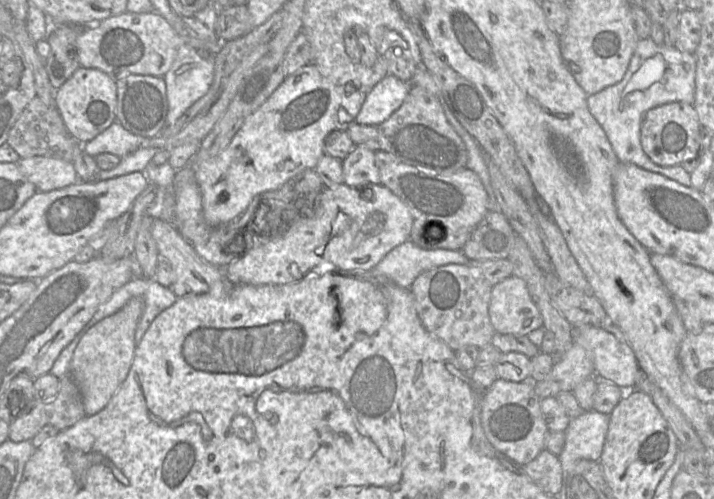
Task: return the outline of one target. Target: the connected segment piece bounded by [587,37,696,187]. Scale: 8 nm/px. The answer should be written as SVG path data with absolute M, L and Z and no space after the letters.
M650 37L640 39L623 79L587 97L590 113L604 130L620 163L634 164L644 170L661 174L684 186L691 187L690 174L681 165L663 167L651 161L641 146L641 123L645 113L670 102L694 103L696 60L694 54L681 52L674 46L657 45Z

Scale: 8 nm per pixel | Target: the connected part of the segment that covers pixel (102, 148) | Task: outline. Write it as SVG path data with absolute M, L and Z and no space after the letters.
M115 121L94 139L83 144L83 149L92 157L111 153L122 158L139 149L146 139L150 138L133 134Z

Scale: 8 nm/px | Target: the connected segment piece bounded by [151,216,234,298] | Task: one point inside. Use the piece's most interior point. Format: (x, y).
(193, 275)

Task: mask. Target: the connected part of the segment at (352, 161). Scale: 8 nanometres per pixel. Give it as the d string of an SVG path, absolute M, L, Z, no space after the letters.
M354 146L342 161L344 183L351 187L380 184L380 174L375 164L374 152L362 146Z

